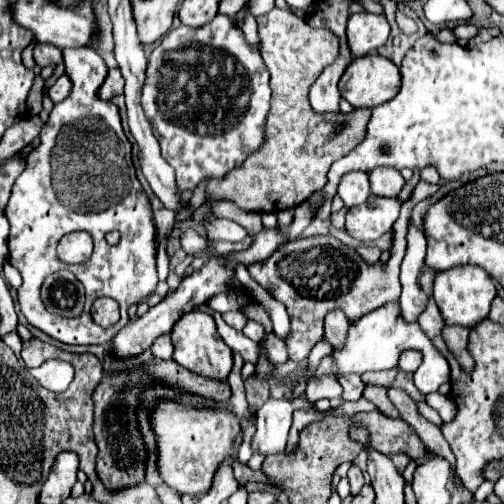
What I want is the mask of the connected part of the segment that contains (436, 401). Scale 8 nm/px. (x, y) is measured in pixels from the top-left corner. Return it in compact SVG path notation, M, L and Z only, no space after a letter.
M432 392L432 394L426 396L426 402L442 416L444 424L454 420L454 416L456 416L456 406L454 406L454 402L452 402L450 396L444 396L444 394L440 394L440 392Z

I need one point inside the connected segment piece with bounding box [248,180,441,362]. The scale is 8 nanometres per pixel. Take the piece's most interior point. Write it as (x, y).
(311, 277)

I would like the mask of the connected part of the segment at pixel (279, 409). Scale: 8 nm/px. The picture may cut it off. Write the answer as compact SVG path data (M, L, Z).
M304 395L295 400L270 399L256 412L256 434L252 436L252 450L264 456L286 450L288 430L292 424L292 412L307 410L314 405Z

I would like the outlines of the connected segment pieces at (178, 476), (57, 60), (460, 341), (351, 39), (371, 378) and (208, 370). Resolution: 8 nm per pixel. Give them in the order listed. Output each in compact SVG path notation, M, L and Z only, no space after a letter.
M164 402L152 416L152 426L158 436L158 466L164 476L164 482L176 488L182 494L204 494L212 484L212 476L220 464L220 460L232 450L232 440L238 434L238 418L230 412L222 410L196 410L172 402Z
M36 44L34 46L34 60L38 66L56 66L62 64L62 50L52 48L50 44Z
M446 326L442 330L442 338L444 342L448 344L448 348L458 356L458 362L462 368L470 370L474 366L474 360L470 358L470 354L467 351L467 342L470 330L467 328L452 328L452 326Z
M360 12L360 14L350 16L346 34L348 34L348 44L350 44L352 54L366 56L386 44L390 36L390 24L386 16Z
M390 370L388 374L386 374L386 372L366 372L366 374L362 376L362 380L364 380L364 384L390 386L390 382L394 380L394 376L396 376L396 372L394 372L394 370Z
M192 310L184 316L180 316L180 320L174 324L172 328L172 344L174 344L174 360L200 374L206 378L216 378L216 380L226 380L228 372L232 370L232 350L224 344L224 340L220 340L220 334L216 332L216 324L214 318L210 314Z

